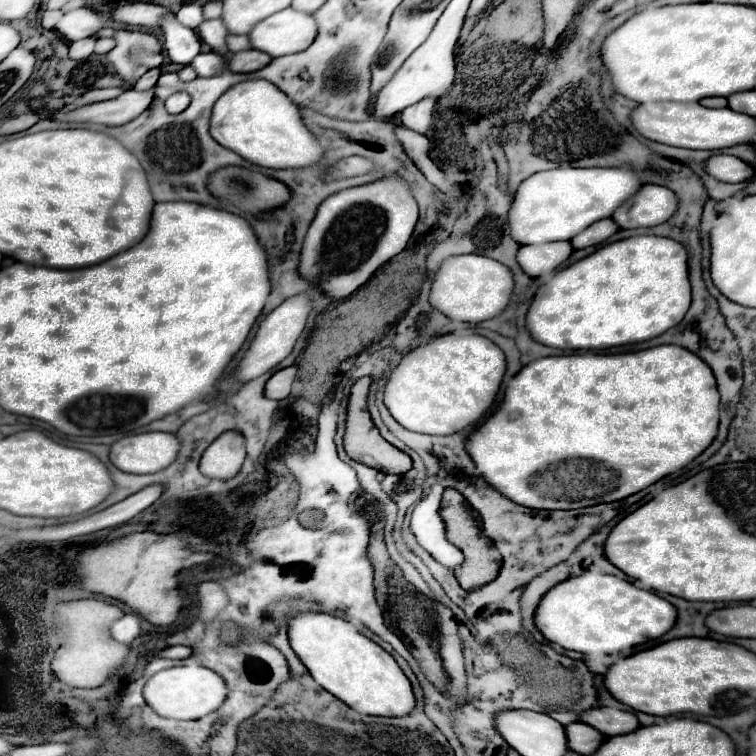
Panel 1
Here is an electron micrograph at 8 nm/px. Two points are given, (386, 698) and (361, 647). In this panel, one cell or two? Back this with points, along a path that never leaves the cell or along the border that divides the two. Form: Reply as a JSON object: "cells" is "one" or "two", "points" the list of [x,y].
{"cells":"one","points":[[380,694]]}

